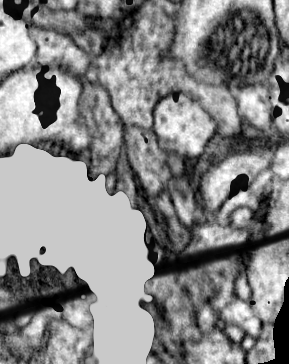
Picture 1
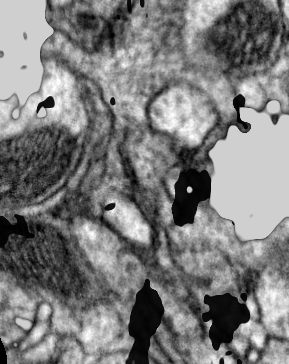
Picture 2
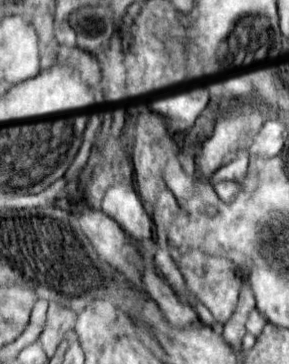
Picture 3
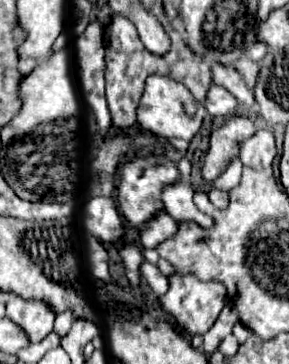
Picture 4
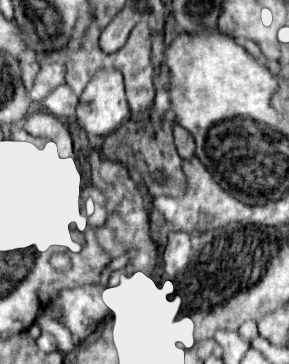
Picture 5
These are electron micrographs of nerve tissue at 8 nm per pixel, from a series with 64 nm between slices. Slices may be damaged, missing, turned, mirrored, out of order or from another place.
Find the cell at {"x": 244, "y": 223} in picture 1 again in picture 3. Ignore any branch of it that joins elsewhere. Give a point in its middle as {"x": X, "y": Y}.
{"x": 229, "y": 189}

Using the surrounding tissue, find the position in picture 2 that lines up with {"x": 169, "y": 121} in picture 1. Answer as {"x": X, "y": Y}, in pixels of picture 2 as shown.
{"x": 166, "y": 116}

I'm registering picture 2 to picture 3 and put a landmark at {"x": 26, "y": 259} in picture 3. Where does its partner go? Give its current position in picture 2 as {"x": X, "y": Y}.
{"x": 27, "y": 264}

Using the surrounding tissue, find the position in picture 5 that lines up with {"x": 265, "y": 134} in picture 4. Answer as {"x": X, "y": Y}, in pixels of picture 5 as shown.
{"x": 18, "y": 133}

